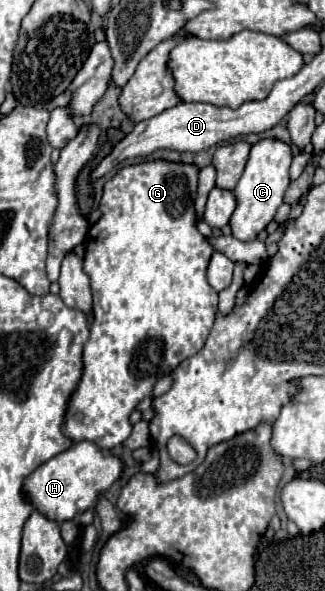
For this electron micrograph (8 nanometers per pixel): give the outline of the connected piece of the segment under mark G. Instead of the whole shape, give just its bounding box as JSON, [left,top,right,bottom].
[63,160,217,450]

